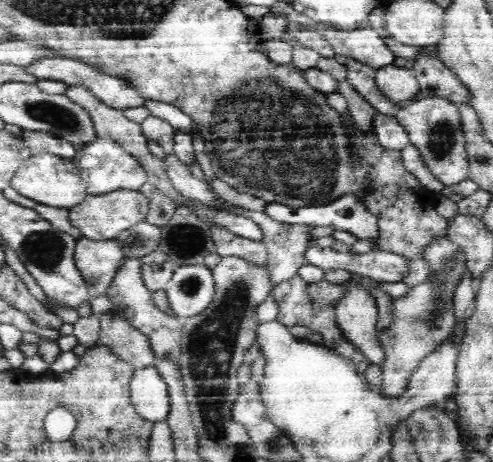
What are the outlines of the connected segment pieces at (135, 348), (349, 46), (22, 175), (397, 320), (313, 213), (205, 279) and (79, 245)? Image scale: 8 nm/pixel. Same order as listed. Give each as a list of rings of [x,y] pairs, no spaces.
[[[106,311],[99,317],[98,344],[107,346],[120,360],[129,362],[135,369],[155,364],[156,358],[145,334],[112,311]]]
[[[317,24],[314,31],[333,46],[335,54],[353,58],[375,69],[394,64],[395,51],[388,48],[375,28],[368,26],[346,30]]]
[[[51,153],[32,155],[24,161],[12,178],[11,188],[22,196],[41,204],[72,209],[84,201],[88,192],[74,163]]]
[[[444,236],[430,244],[430,248],[423,254],[423,259],[430,265],[431,278],[426,283],[410,287],[404,298],[393,298],[394,322],[382,332],[377,332],[376,338],[382,343],[386,355],[384,362],[380,364],[382,386],[379,392],[383,397],[401,395],[418,363],[445,341],[454,341],[456,319],[453,296],[458,282],[466,274],[465,250]]]
[[[352,193],[340,196],[340,198],[337,198],[337,200],[334,200],[331,204],[323,206],[304,206],[294,209],[284,204],[268,203],[264,214],[270,216],[270,218],[277,222],[284,222],[290,225],[306,225],[308,227],[328,226],[334,229],[346,230],[358,239],[369,240],[372,244],[376,245],[376,248],[378,245],[378,218],[373,216],[368,209],[364,207],[364,203],[360,201],[360,198],[352,195]]]
[[[188,264],[177,266],[174,275],[165,286],[165,292],[168,297],[169,308],[176,317],[184,320],[187,317],[193,317],[196,314],[204,312],[211,305],[216,294],[216,282],[212,275],[212,269],[202,264]]]
[[[82,236],[77,240],[73,260],[88,287],[90,299],[108,294],[116,271],[125,258],[117,239],[93,241]]]

